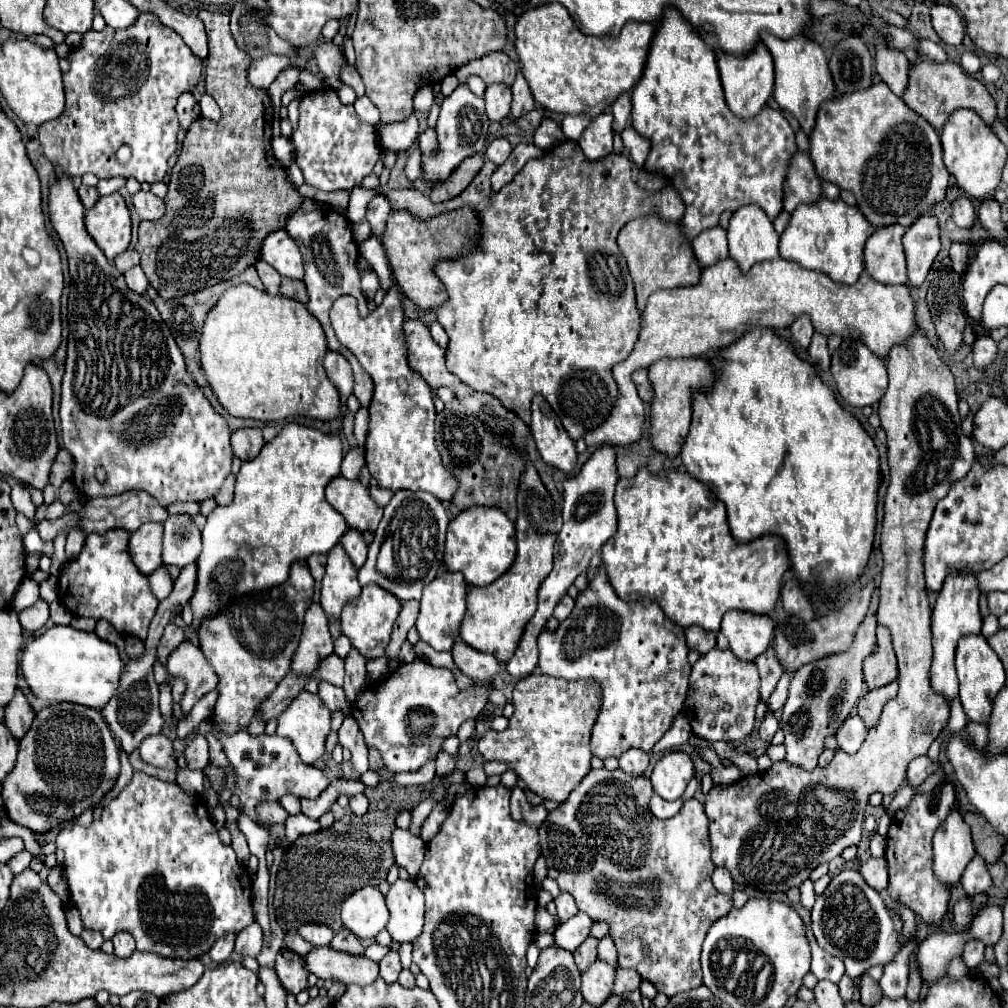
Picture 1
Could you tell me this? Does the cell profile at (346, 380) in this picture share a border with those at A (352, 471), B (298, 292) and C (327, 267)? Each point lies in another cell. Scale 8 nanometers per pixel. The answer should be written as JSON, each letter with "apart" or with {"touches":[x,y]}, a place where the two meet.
{"A":"apart","B":"apart","C":{"touches":[347,363]}}

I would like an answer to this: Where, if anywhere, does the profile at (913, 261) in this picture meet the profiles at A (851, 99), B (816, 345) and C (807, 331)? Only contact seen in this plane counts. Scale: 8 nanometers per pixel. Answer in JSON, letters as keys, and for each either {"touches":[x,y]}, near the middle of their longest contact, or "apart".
{"A":{"touches":[918,216]},"B":"apart","C":"apart"}

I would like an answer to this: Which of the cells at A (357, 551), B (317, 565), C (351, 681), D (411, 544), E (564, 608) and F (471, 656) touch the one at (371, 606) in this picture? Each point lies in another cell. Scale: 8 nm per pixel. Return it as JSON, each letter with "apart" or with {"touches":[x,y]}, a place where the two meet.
{"A":"apart","B":"apart","C":{"touches":[359,652]},"D":{"touches":[383,589]},"E":"apart","F":"apart"}

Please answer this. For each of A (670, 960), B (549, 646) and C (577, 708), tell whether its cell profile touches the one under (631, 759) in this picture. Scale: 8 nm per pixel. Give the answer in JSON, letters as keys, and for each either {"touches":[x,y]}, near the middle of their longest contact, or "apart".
{"A":{"touches":[628,773]},"B":{"touches":[634,748]},"C":"apart"}

